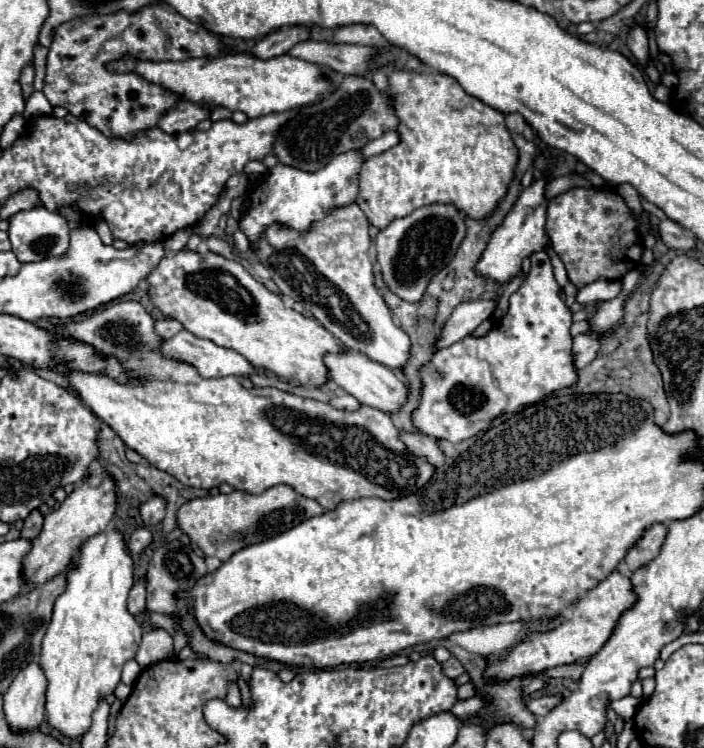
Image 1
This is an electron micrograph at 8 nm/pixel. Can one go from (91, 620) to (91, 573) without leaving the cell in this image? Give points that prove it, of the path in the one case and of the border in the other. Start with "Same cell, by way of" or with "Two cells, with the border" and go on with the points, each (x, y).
Same cell, by way of (83, 611), (79, 584)

